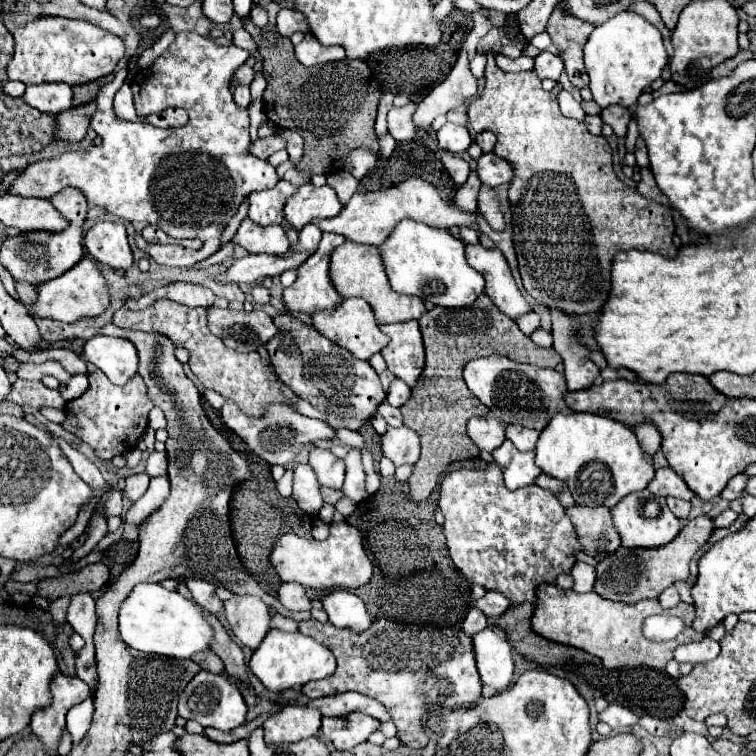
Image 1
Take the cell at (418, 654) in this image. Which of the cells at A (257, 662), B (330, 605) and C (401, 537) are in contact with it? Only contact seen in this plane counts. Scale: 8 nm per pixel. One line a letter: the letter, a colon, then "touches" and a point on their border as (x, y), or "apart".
A: touches (328, 649)
B: touches (348, 627)
C: touches (415, 623)

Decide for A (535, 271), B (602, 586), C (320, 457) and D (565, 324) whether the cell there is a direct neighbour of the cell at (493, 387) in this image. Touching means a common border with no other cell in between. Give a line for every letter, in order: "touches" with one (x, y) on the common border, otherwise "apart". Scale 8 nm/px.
A: apart
B: apart
C: apart
D: touches (565, 382)

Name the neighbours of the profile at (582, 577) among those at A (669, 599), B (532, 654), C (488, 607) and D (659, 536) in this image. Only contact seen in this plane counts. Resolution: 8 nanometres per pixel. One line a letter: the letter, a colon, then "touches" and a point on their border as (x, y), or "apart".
A: apart
B: apart
C: apart
D: apart

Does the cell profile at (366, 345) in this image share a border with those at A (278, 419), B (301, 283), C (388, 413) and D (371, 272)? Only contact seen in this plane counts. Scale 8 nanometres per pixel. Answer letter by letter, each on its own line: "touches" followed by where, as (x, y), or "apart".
A: apart
B: touches (328, 310)
C: apart
D: touches (368, 305)

